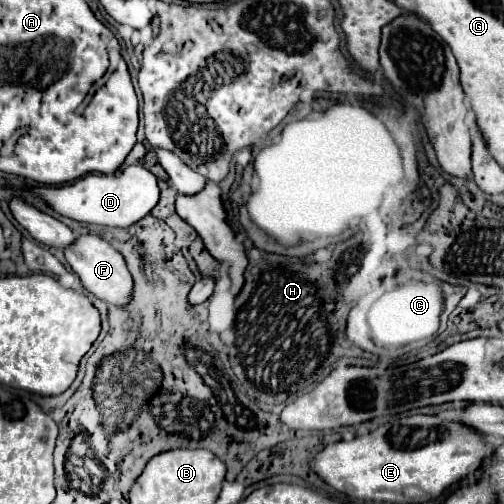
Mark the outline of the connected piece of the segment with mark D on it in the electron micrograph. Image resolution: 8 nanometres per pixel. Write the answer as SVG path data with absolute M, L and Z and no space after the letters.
M130 165L112 175L100 175L100 173L86 175L60 189L36 187L36 193L44 201L48 201L48 205L54 207L60 215L66 215L70 219L108 227L130 227L152 211L152 207L158 203L160 187L158 179L146 167Z

